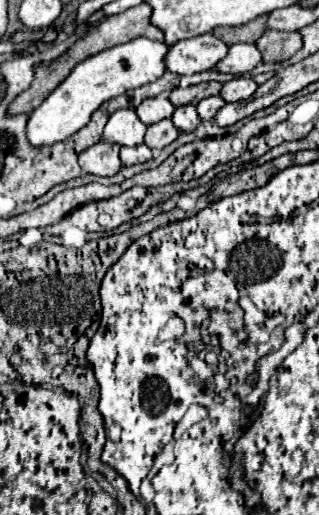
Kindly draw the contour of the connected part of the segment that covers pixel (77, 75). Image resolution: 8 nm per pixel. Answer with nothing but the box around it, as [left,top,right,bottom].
[26,37,168,147]

